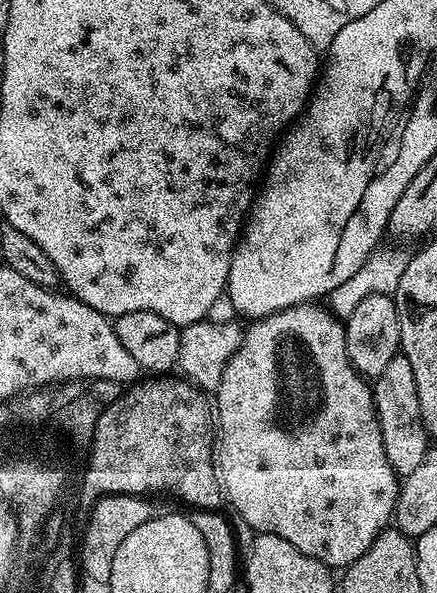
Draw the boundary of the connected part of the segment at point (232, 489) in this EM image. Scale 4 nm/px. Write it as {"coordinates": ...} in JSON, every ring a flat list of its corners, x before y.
{"coordinates":[[319,303,294,305,277,311,268,317,252,320,246,326,239,350,228,362,217,390,217,472,222,492,231,500,239,517,255,529,256,534,272,533,297,547,305,555,317,559,321,564,335,571,342,571,351,565,377,539,377,535,392,524,395,502,399,499,400,478,397,476,381,441,381,427,375,417,375,394,368,378,363,377,353,367,347,357,347,330,344,322,331,312,330,308]]}

